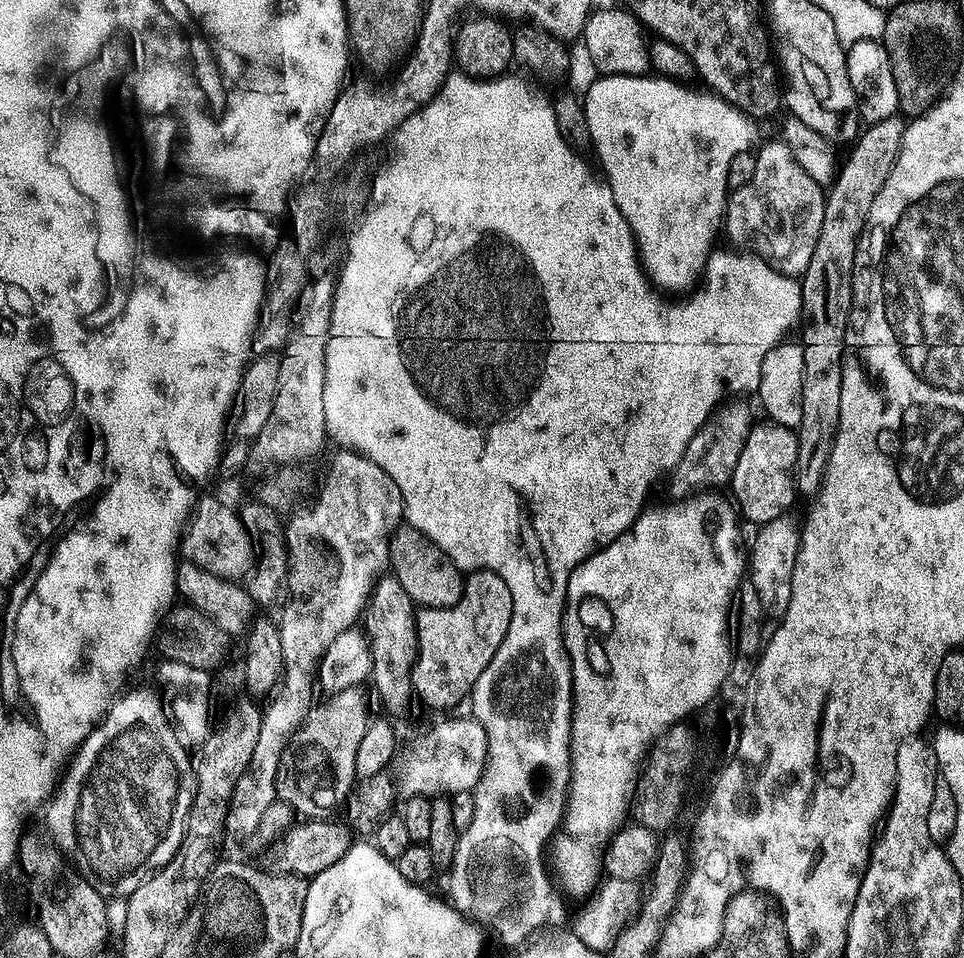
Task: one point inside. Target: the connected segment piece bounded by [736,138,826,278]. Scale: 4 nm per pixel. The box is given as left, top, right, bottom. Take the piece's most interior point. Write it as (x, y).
(783, 195)

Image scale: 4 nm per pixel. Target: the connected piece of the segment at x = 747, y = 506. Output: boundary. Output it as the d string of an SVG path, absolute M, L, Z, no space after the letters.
M763 423L757 428L756 425L749 427L742 454L738 454L738 466L734 466L730 481L732 496L740 507L739 515L744 515L753 526L768 524L783 517L787 508L798 500L794 479L799 448L797 433L781 424Z

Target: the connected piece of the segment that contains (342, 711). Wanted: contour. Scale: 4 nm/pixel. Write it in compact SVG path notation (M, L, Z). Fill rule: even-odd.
M355 688L342 691L336 696L325 699L325 704L309 707L304 721L292 733L286 750L280 759L280 773L276 775L276 800L289 804L300 818L309 821L323 820L331 817L332 811L338 809L353 793L357 783L354 770L354 758L358 755L358 746L362 742L362 734L366 734L366 726L370 719L368 704L364 701L362 691Z

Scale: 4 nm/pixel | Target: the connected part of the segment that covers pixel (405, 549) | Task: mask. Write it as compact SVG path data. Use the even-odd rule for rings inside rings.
M407 522L388 537L388 568L402 582L402 590L406 590L413 605L420 608L453 608L464 593L466 580L461 569Z

